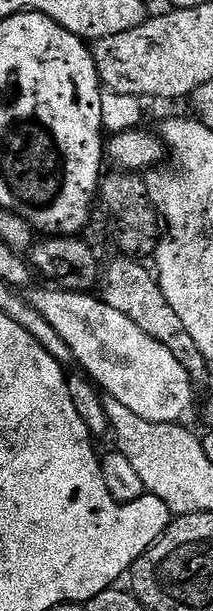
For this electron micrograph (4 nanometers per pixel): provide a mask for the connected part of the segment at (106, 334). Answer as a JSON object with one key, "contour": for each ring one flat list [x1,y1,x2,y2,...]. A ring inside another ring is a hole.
{"contour":[[57,286,33,288,29,289,30,293,25,293,24,299,33,306,36,314,40,314,40,318,44,318,44,322,48,322,48,326,52,326,52,330,56,330,56,334,60,334,60,338,64,338,64,342,68,342,73,363,78,363,77,367,88,374,90,380,105,395,116,398,116,402,128,406,132,414,148,422,177,424,183,419,181,416,194,404,195,381,190,372,184,370,180,362,176,362,176,354,172,354,168,346,144,334,144,330,140,330,140,326,136,326,132,318,120,314,120,310,112,310,112,306,108,306,97,295,90,292,71,292]]}

